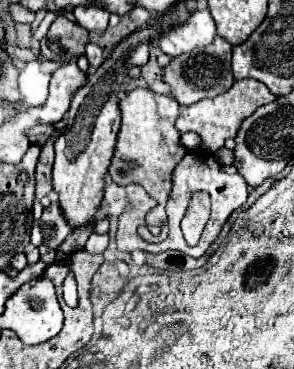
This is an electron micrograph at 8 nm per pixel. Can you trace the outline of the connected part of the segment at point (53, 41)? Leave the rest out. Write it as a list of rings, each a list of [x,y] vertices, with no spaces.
[[[53,21],[45,39],[41,39],[41,55],[49,61],[71,61],[85,53],[87,31],[73,21]]]

